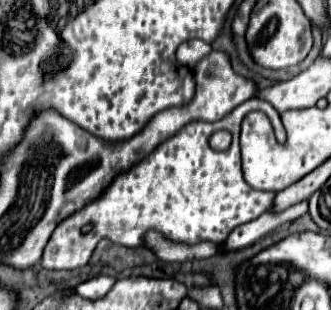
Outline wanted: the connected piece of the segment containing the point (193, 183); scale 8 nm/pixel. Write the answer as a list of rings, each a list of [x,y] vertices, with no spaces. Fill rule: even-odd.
[[[190,121],[142,161],[118,173],[94,203],[88,203],[58,223],[44,247],[40,265],[48,270],[84,267],[100,239],[106,237],[126,247],[144,247],[148,231],[158,231],[168,241],[182,241],[188,245],[198,245],[202,241],[224,245],[236,225],[252,221],[268,211],[276,193],[256,191],[244,181],[238,145],[240,123],[234,123],[234,131],[230,131],[232,145],[226,151],[214,151],[208,145],[210,135],[222,129],[228,129],[228,123]],[[90,221],[92,229],[82,235],[84,239],[80,241],[80,229]]]

